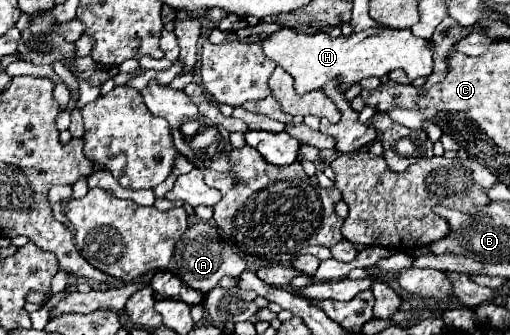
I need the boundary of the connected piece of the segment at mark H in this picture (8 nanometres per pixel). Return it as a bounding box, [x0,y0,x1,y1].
[262,28,434,94]

